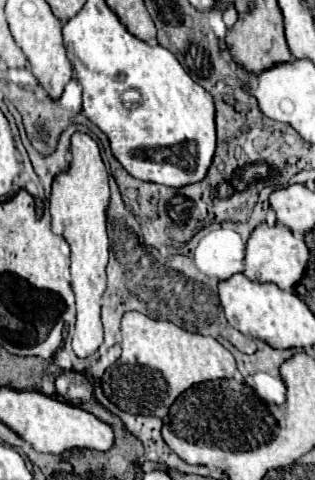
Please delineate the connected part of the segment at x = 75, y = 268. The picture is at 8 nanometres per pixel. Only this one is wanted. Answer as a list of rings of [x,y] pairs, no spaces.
[[[74,133],[72,137],[72,163],[70,169],[54,179],[50,195],[52,231],[70,245],[70,273],[72,291],[76,295],[76,333],[72,339],[74,353],[80,359],[90,357],[102,345],[102,321],[100,321],[100,297],[106,291],[106,263],[108,263],[108,233],[106,211],[110,205],[108,173],[102,163],[98,145],[86,133]]]

